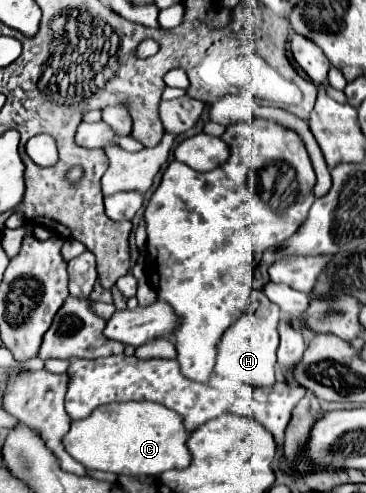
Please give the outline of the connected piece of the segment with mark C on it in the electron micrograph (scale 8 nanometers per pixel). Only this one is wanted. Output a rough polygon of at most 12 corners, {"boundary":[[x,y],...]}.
{"boundary":[[109,403],[63,445],[87,469],[141,477],[191,463],[181,417]]}

